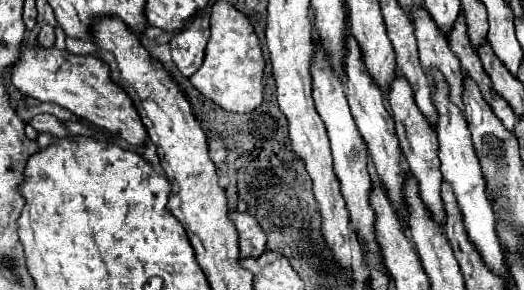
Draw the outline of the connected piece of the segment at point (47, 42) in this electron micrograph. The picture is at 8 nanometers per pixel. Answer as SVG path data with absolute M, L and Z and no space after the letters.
M43 26L43 30L39 30L39 36L37 36L37 44L41 48L51 48L55 44L55 34L53 34L53 28L51 26Z

